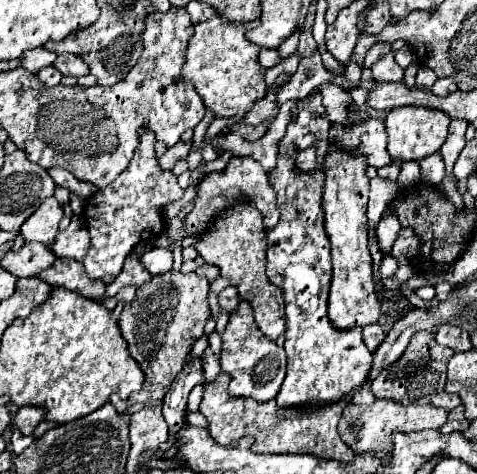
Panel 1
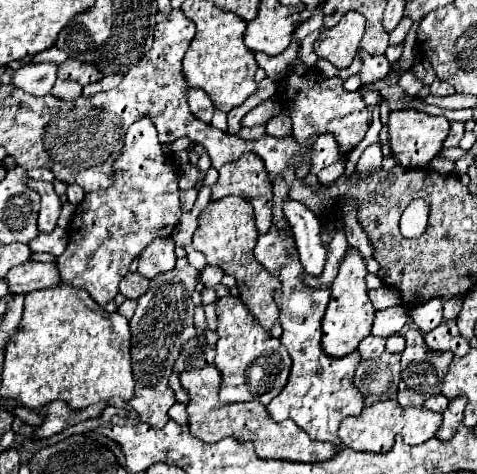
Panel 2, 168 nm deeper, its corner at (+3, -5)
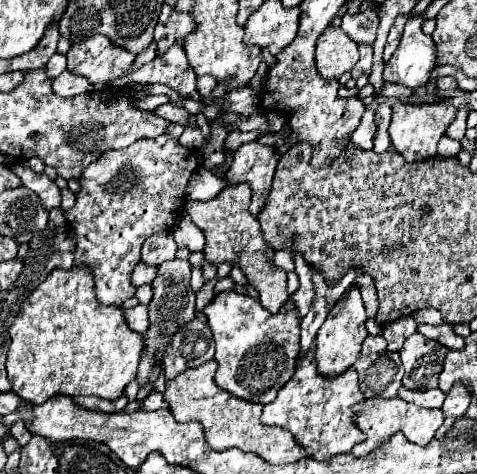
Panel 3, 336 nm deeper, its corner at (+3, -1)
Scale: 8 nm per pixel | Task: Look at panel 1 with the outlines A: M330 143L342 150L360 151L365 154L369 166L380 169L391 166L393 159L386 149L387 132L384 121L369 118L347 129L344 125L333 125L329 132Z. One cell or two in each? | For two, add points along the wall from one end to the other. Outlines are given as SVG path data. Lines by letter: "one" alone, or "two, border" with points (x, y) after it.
A: one

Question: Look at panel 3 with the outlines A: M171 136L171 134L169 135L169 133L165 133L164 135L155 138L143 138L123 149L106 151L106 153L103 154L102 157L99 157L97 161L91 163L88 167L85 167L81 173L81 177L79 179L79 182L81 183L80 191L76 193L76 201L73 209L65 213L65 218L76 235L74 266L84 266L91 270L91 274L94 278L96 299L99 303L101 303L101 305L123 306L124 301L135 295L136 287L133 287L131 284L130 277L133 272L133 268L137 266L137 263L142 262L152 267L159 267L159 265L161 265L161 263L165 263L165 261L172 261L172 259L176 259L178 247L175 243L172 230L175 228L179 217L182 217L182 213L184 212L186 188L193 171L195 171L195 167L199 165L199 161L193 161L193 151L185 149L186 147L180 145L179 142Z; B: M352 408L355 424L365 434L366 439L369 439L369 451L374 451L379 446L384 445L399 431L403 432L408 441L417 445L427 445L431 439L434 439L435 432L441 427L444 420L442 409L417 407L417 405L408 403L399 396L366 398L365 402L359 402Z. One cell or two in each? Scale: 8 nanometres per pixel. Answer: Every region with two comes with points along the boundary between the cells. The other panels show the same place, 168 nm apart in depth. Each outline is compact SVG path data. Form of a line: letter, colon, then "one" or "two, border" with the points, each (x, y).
A: two, border (171, 232), (159, 231), (151, 234), (141, 245), (140, 261)
B: one

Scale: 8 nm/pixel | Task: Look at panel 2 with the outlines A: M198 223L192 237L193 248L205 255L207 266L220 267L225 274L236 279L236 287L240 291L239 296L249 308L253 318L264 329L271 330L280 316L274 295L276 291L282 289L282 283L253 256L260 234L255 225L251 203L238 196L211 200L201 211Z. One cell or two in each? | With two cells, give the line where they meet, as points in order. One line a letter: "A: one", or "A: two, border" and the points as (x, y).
A: one

